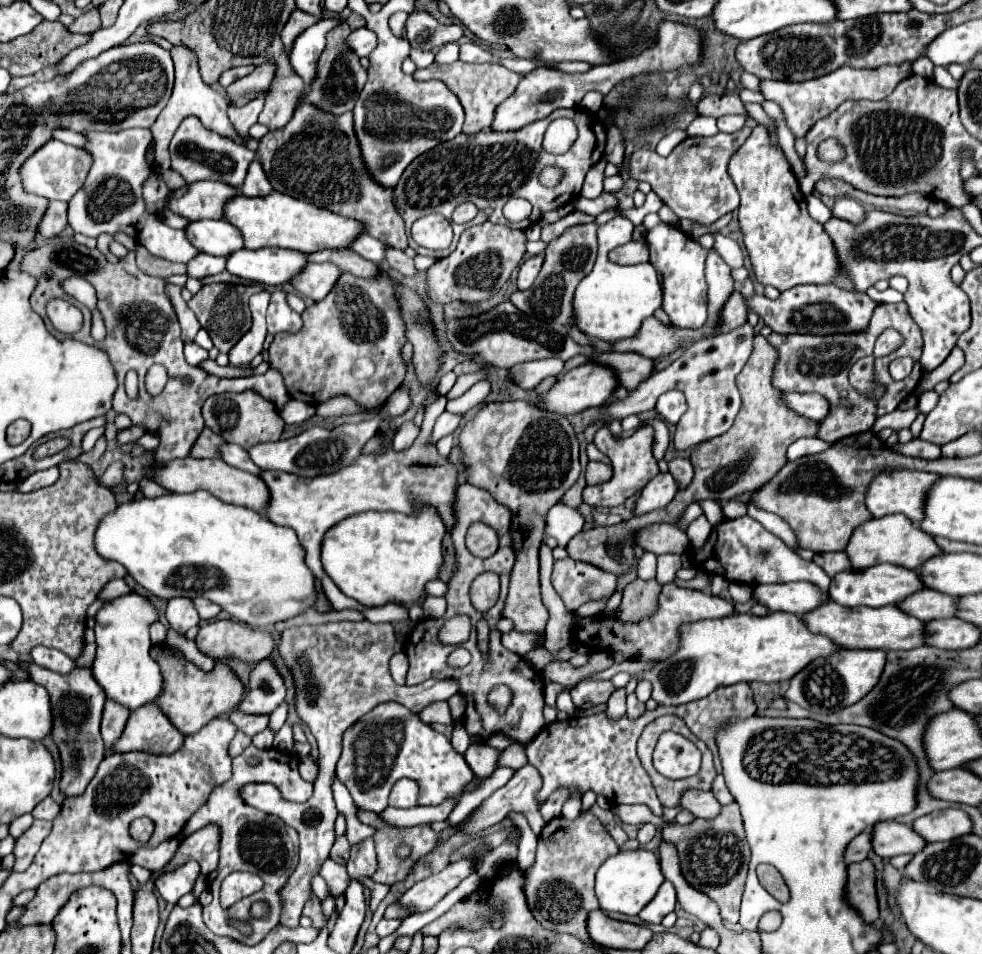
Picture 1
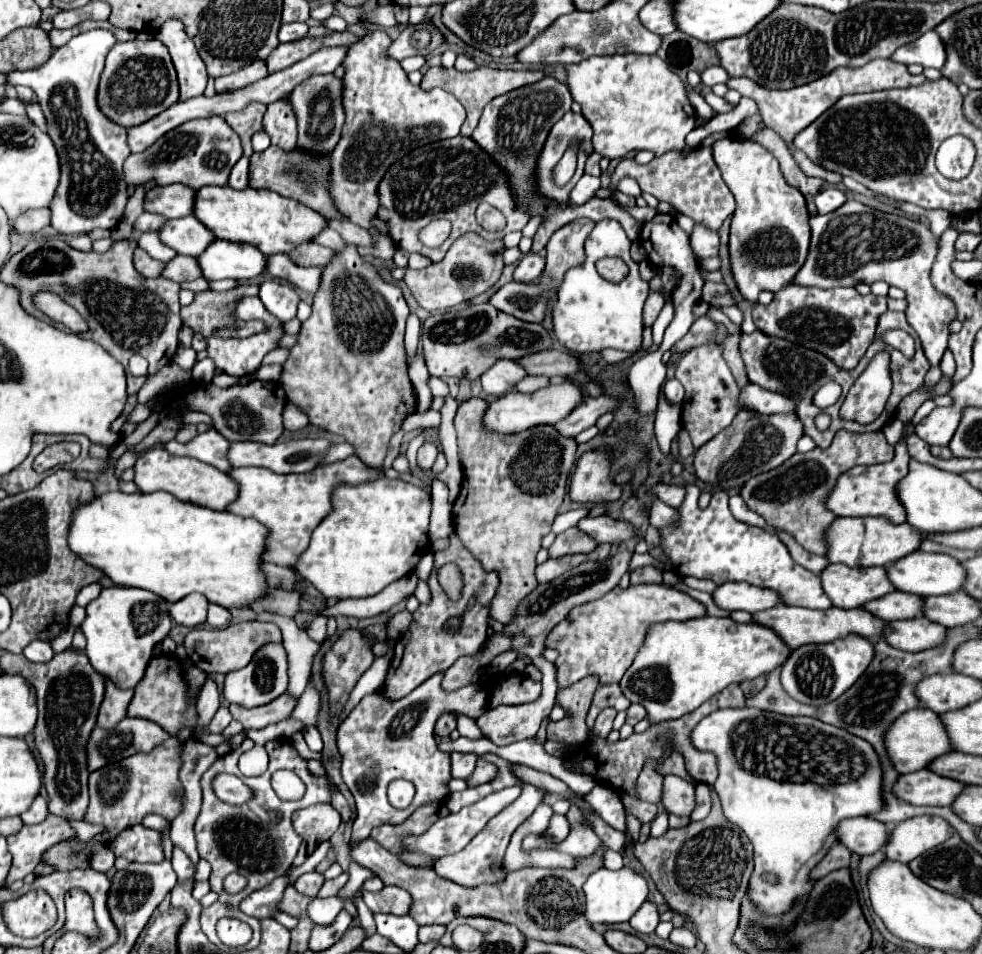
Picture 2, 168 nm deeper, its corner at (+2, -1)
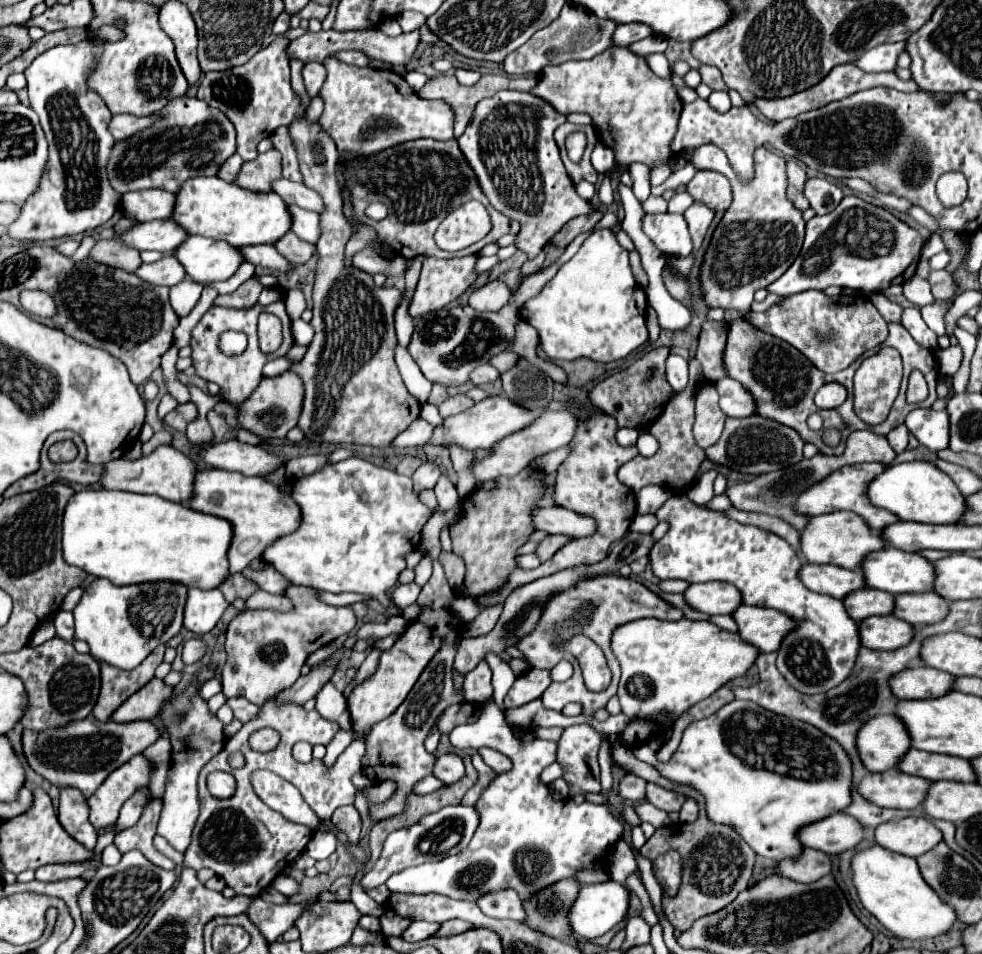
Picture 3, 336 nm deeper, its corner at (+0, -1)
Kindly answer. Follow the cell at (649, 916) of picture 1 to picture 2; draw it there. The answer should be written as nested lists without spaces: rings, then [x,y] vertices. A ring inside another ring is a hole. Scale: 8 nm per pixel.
[[[647,901],[647,905],[643,905],[643,909],[639,909],[639,913],[635,913],[635,917],[631,917],[629,923],[637,933],[653,933],[659,925],[657,905],[653,901]]]

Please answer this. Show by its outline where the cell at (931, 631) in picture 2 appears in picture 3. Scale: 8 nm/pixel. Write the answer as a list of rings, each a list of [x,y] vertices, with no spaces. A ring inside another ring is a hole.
[[[893,615],[885,617],[867,617],[859,623],[859,641],[869,649],[899,649],[911,641],[913,627],[905,621],[897,621]]]

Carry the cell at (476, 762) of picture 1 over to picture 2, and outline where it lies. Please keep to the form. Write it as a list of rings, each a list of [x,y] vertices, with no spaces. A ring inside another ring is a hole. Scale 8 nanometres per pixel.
[[[451,753],[451,773],[457,779],[467,779],[471,777],[471,773],[475,771],[475,763],[477,763],[477,755],[475,753]]]

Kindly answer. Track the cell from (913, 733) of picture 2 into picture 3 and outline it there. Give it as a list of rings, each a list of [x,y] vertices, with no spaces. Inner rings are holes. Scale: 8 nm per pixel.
[[[877,715],[861,725],[855,745],[863,767],[881,773],[893,769],[899,757],[909,751],[909,737],[905,737],[905,727],[897,717]]]

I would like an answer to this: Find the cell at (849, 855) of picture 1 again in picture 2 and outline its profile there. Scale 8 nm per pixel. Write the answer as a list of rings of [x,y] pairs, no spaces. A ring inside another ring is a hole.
[[[835,843],[835,845],[831,847],[831,851],[827,853],[827,857],[813,869],[811,877],[813,877],[813,879],[821,879],[821,877],[825,877],[827,873],[831,873],[831,871],[835,871],[835,869],[849,867],[851,855],[853,855],[853,853],[851,853],[845,845]]]

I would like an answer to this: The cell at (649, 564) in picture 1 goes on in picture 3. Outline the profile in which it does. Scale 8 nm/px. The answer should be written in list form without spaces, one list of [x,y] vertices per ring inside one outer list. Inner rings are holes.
[[[653,513],[637,515],[637,517],[633,519],[633,523],[631,523],[631,529],[633,529],[633,531],[641,531],[641,533],[649,533],[649,531],[655,529],[657,523],[659,523],[659,521],[657,521],[657,517],[655,517]]]

